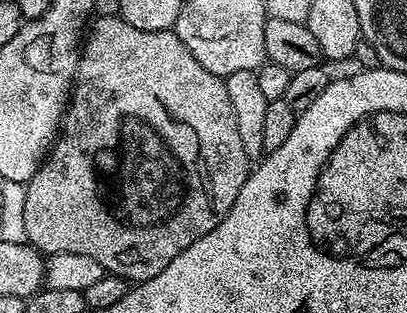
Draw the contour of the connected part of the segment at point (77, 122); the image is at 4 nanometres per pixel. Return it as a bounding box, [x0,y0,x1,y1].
[22,16,249,283]

